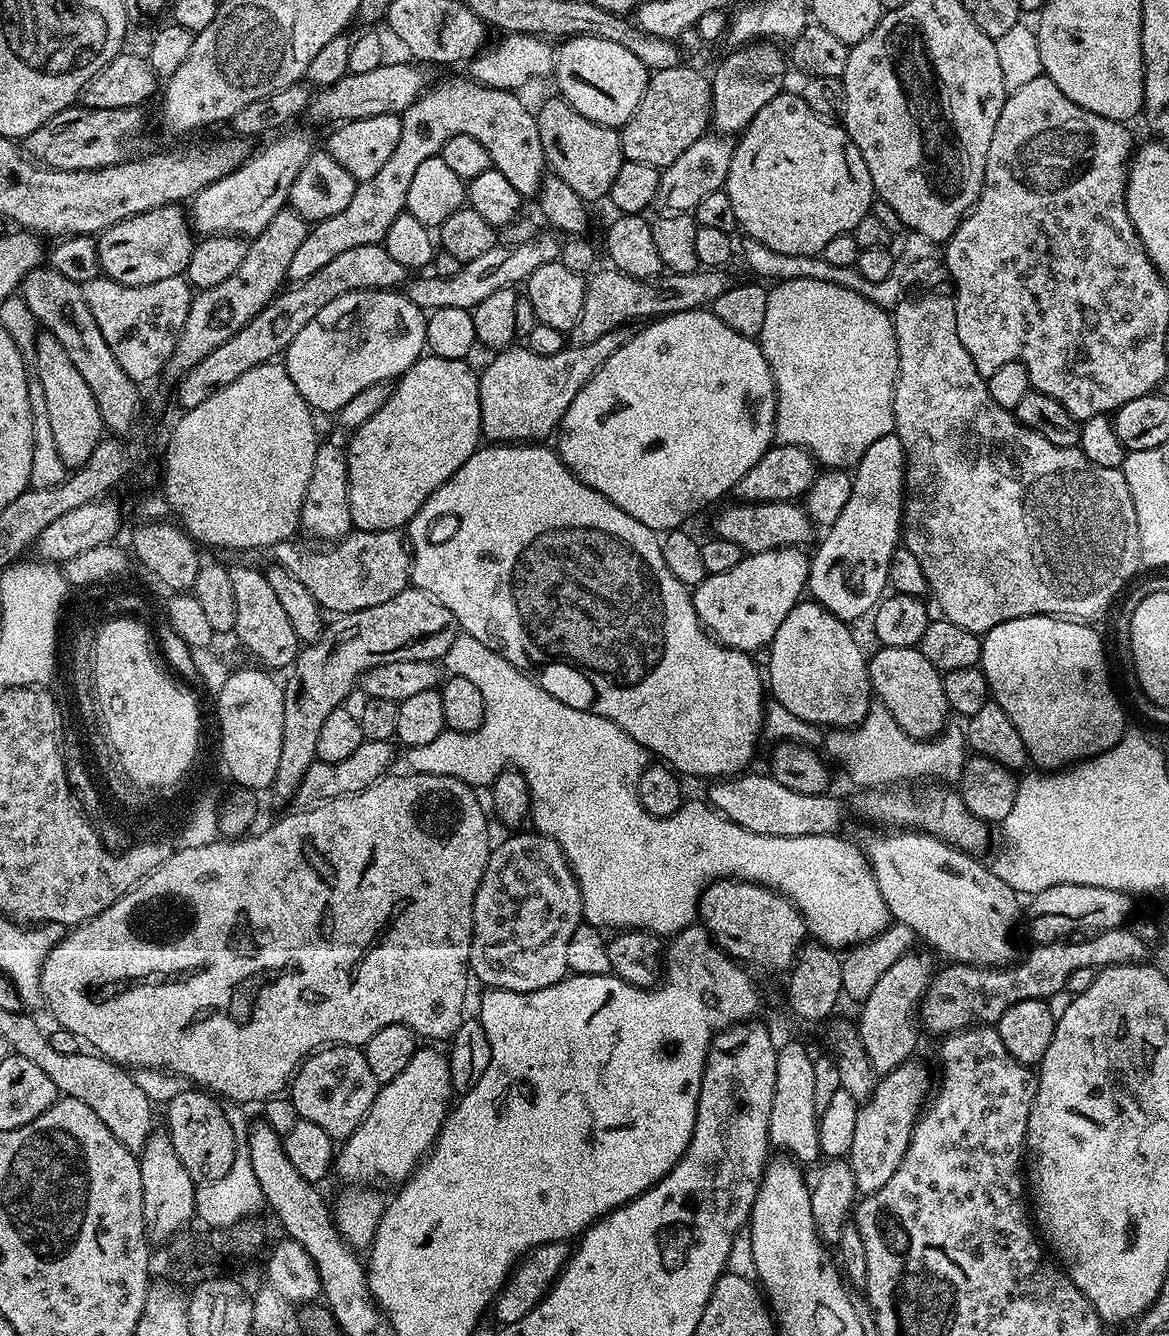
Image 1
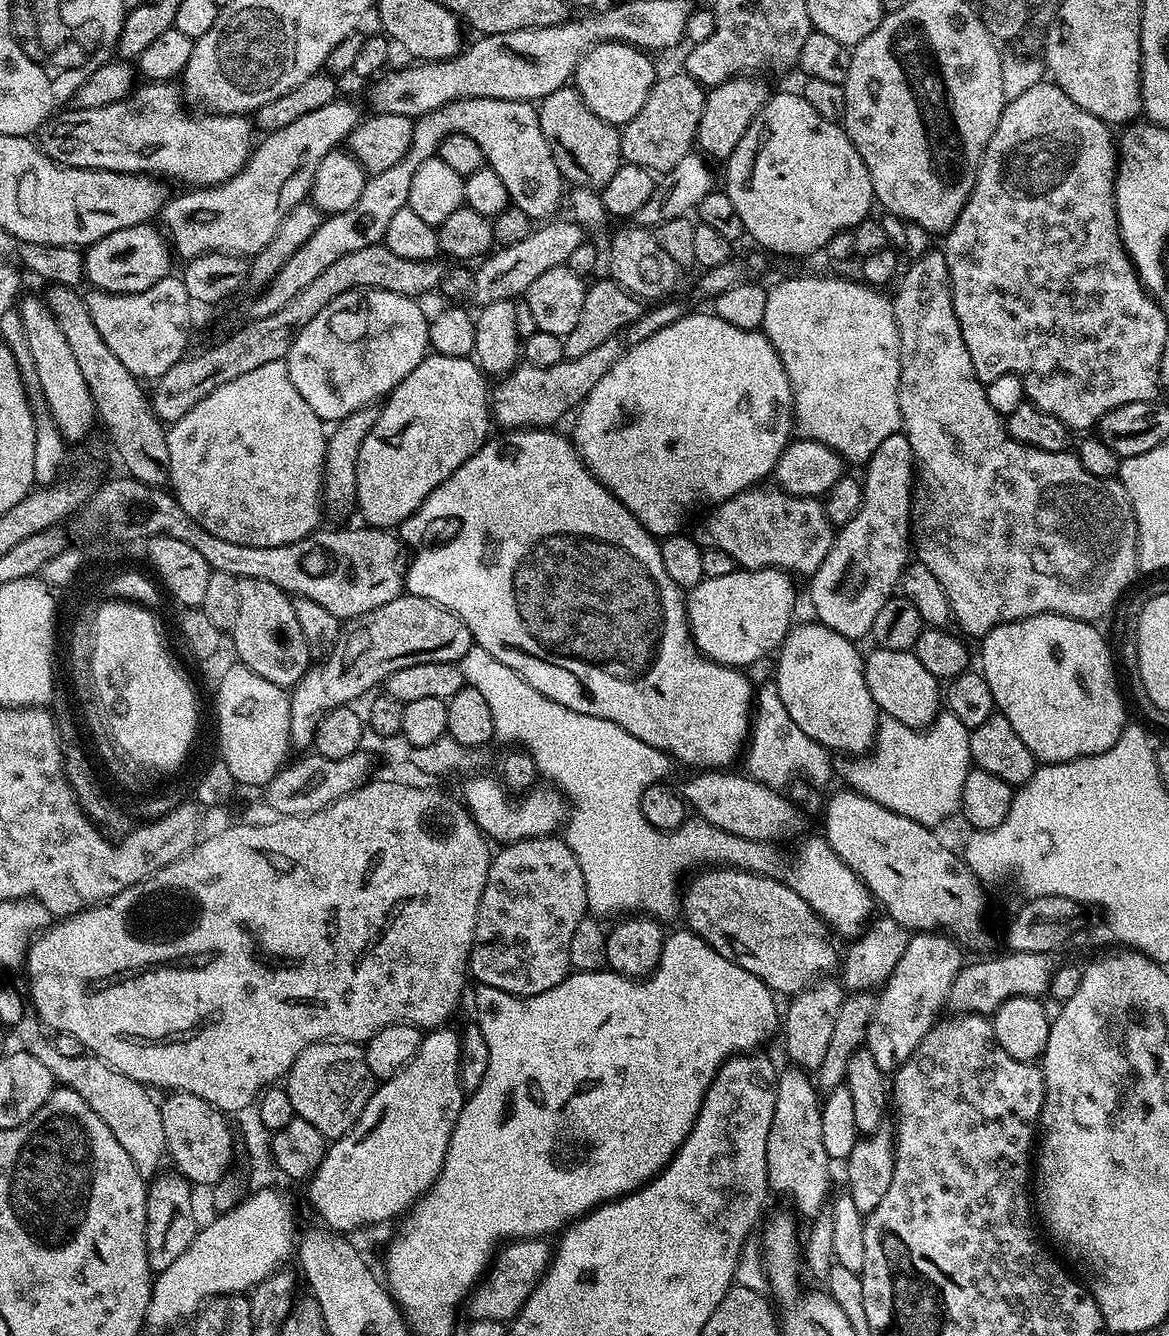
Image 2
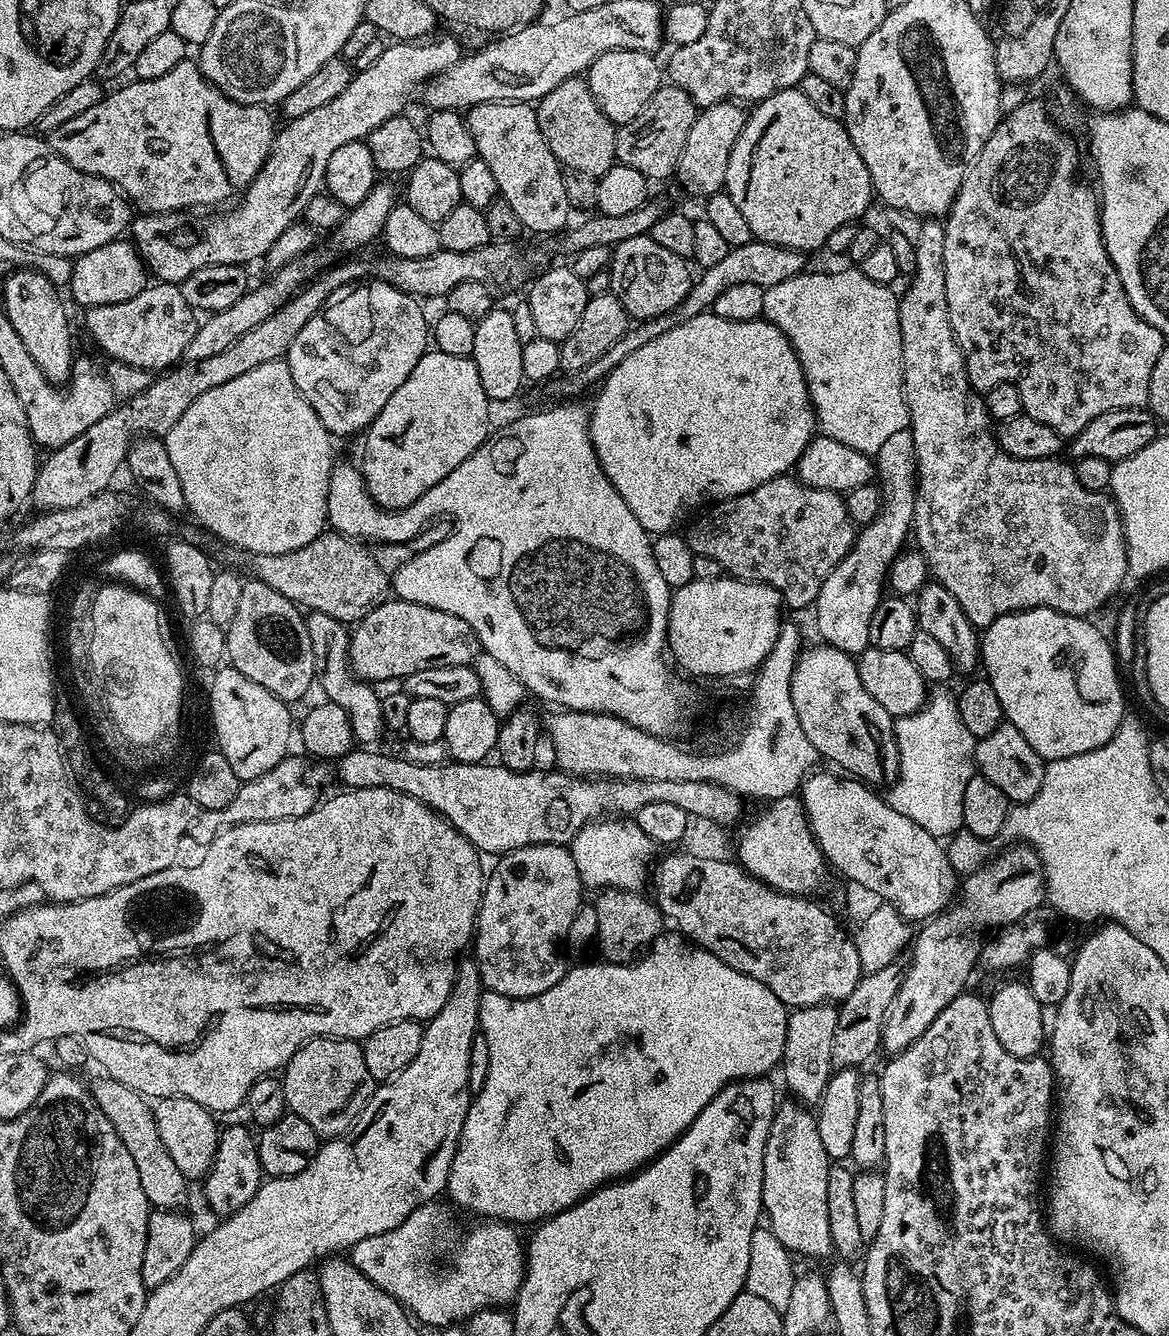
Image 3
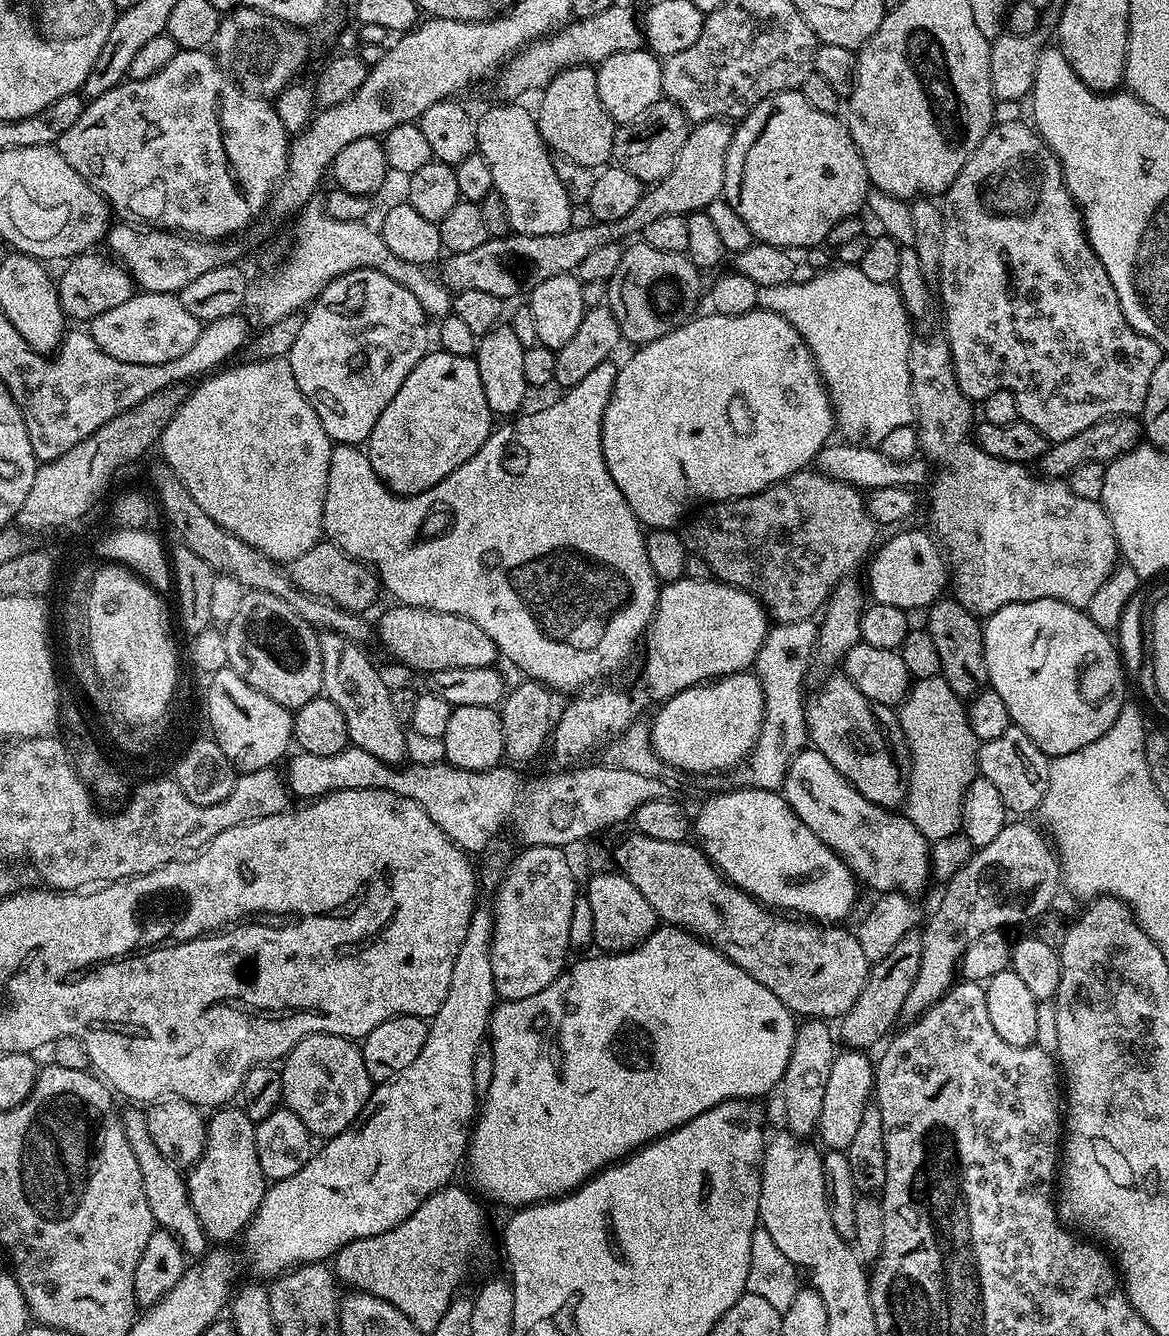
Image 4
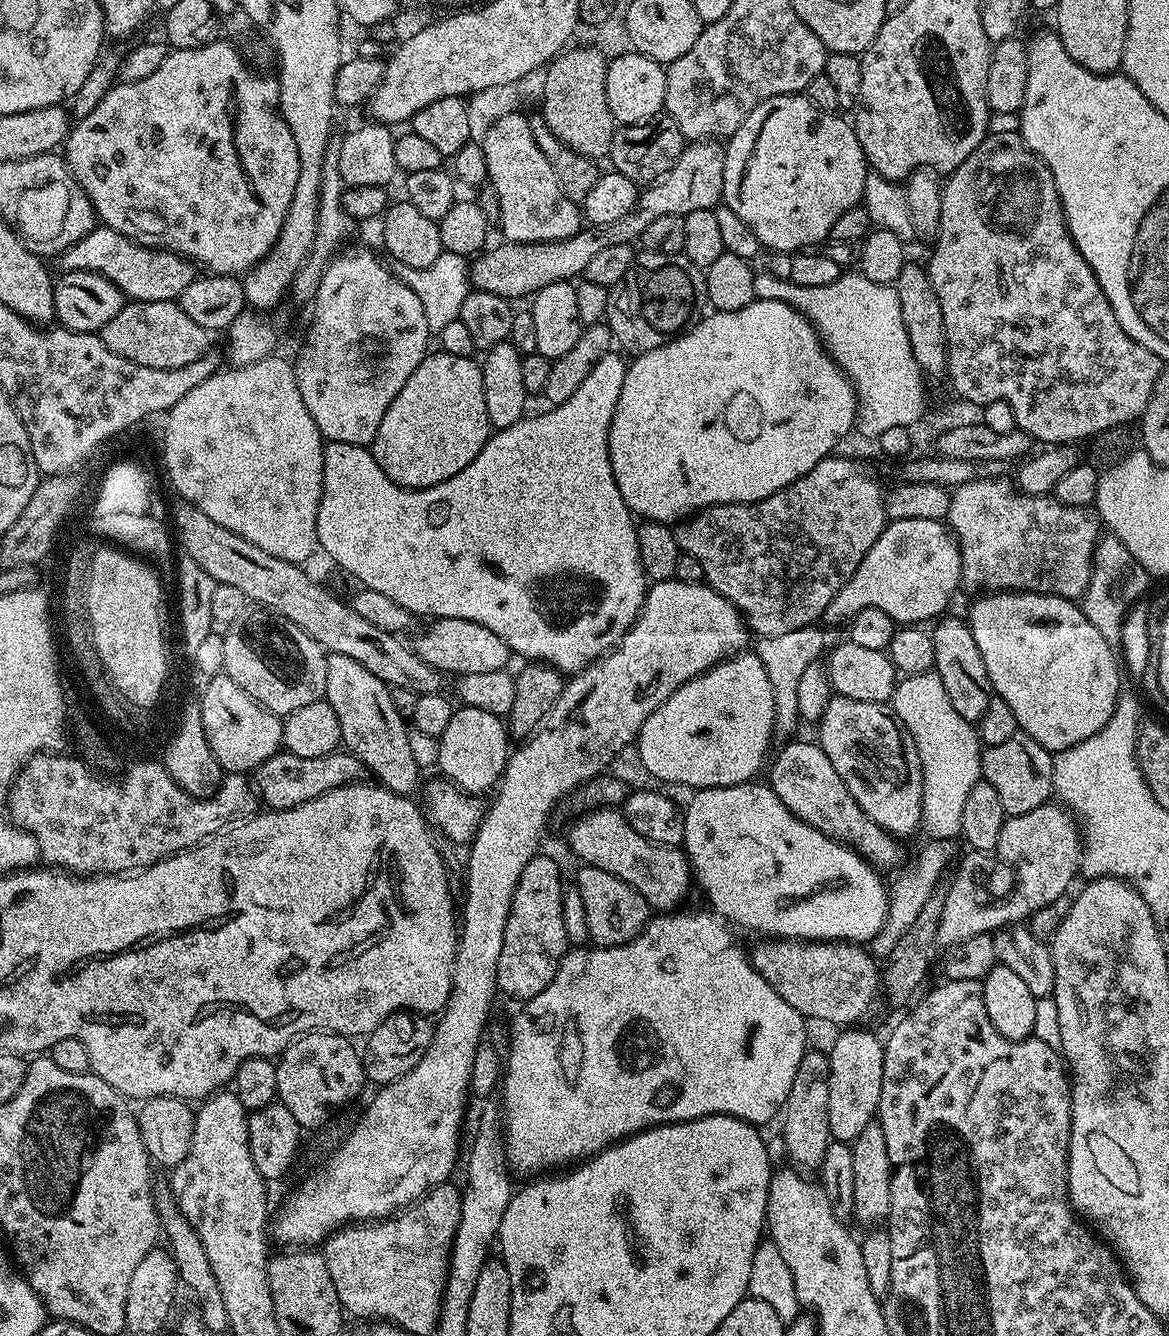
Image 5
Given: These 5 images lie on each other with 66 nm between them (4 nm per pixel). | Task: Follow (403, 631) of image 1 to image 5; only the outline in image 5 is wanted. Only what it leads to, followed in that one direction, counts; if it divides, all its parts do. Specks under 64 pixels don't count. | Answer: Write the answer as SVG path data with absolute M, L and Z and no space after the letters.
M462 618L433 619L432 624L414 642L414 649L422 662L430 662L439 672L451 674L459 678L466 674L487 674L490 670L505 670L509 667L510 653L506 642L494 634L494 630L486 630L478 622L470 622Z

